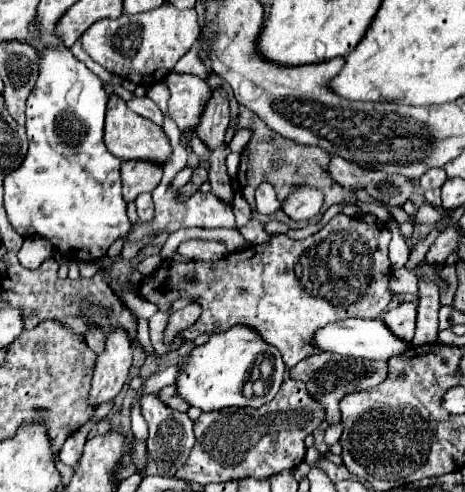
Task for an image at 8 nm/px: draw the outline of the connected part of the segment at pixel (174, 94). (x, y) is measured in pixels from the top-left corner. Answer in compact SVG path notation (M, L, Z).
M176 72L166 78L166 86L170 90L170 118L178 124L182 132L196 128L208 100L212 98L212 88L198 76L186 76Z

